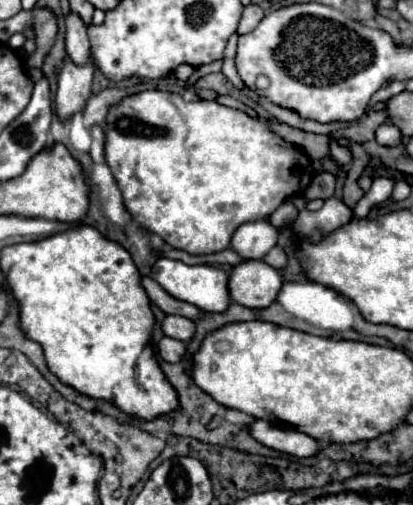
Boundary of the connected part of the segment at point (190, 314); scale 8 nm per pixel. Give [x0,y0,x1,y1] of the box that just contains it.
[141,277,199,319]

